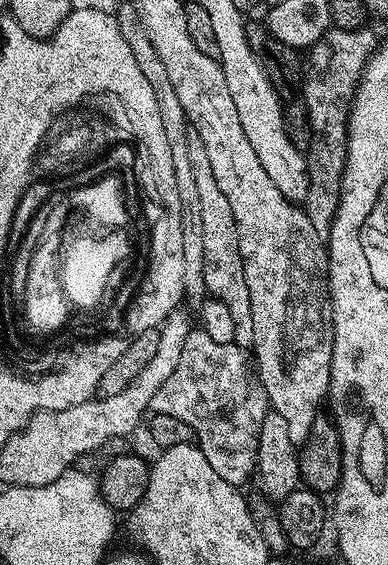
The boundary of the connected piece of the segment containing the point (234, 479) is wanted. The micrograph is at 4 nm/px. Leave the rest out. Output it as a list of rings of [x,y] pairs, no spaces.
[[[202,327],[192,328],[190,335],[186,335],[186,343],[182,346],[182,356],[178,359],[178,367],[174,367],[174,373],[166,379],[166,383],[162,383],[162,387],[158,387],[158,391],[154,391],[154,399],[150,409],[152,413],[170,415],[174,419],[182,419],[182,423],[191,425],[193,431],[196,432],[196,441],[199,444],[202,455],[206,455],[206,460],[210,462],[210,467],[214,467],[214,471],[218,471],[218,475],[222,475],[222,479],[226,479],[226,483],[237,487],[243,486],[243,481],[248,476],[251,478],[257,472],[256,448],[259,441],[259,429],[262,427],[263,419],[269,413],[270,406],[268,404],[268,396],[264,394],[264,388],[260,386],[259,380],[254,379],[253,374],[250,372],[249,354],[241,349],[239,345],[235,343],[214,343],[214,339],[210,339],[210,335]]]

